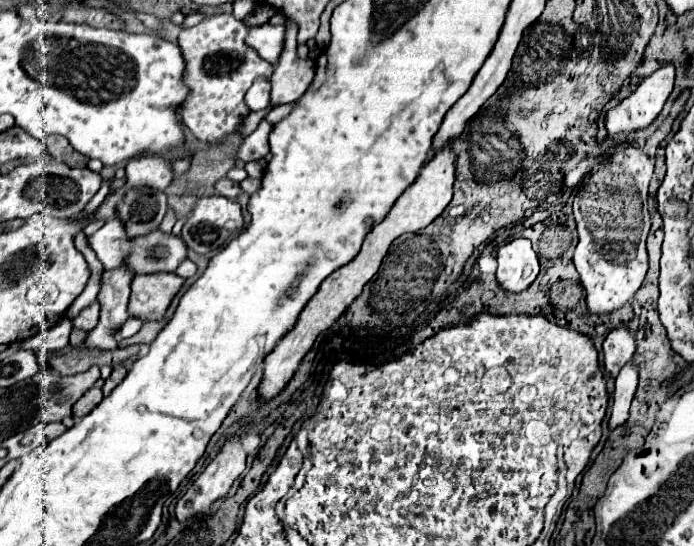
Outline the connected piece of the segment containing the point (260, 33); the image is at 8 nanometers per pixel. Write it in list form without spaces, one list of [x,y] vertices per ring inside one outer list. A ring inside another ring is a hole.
[[[270,23],[252,27],[252,33],[248,35],[248,45],[252,45],[266,61],[276,63],[280,59],[280,53],[284,51],[286,31],[288,31],[286,25],[270,25]]]

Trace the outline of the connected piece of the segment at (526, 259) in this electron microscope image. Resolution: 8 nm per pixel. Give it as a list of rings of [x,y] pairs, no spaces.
[[[514,239],[498,249],[496,281],[508,293],[526,291],[538,277],[538,255],[528,239]]]

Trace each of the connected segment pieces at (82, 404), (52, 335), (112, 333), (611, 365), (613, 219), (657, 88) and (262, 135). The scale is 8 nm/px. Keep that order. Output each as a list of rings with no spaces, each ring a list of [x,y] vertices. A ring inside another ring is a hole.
[[[104,379],[96,381],[94,389],[88,391],[84,397],[80,397],[80,399],[76,401],[76,405],[74,405],[74,419],[76,419],[76,417],[84,417],[86,413],[90,413],[90,411],[104,399],[104,395],[102,395],[102,385],[104,385]]]
[[[64,317],[64,321],[40,335],[36,335],[34,339],[28,339],[22,343],[24,349],[46,349],[46,351],[52,351],[52,349],[60,349],[60,347],[66,347],[70,343],[70,333],[72,333],[72,321],[68,317]]]
[[[114,269],[112,273],[104,273],[104,287],[100,291],[100,321],[96,329],[88,333],[84,339],[84,347],[88,349],[116,349],[116,333],[128,319],[128,297],[130,297],[130,281],[132,273],[128,269]]]
[[[614,329],[608,333],[604,341],[604,369],[606,373],[616,379],[620,369],[632,359],[636,351],[634,337],[628,333],[628,329]]]
[[[628,147],[614,153],[606,167],[600,167],[586,179],[586,185],[594,195],[576,195],[574,199],[578,245],[572,261],[580,273],[580,283],[586,289],[588,311],[594,315],[612,313],[630,303],[646,277],[646,237],[650,231],[646,199],[652,169],[654,163],[646,153]]]
[[[666,65],[644,77],[638,89],[620,105],[606,113],[606,129],[610,135],[646,129],[662,111],[676,81],[676,69]]]
[[[262,119],[260,125],[256,127],[254,133],[250,133],[244,143],[238,149],[238,159],[248,163],[248,161],[256,161],[256,159],[264,159],[270,153],[270,143],[268,143],[268,135],[272,133],[272,123]]]

